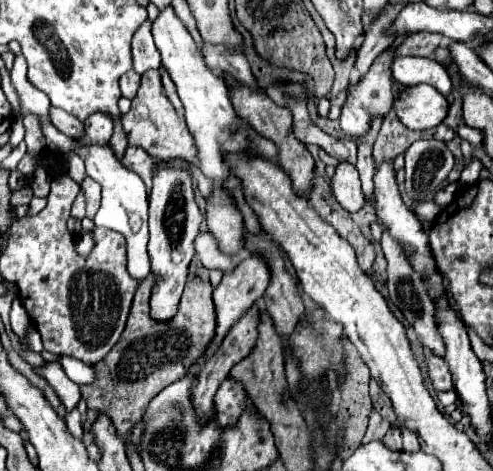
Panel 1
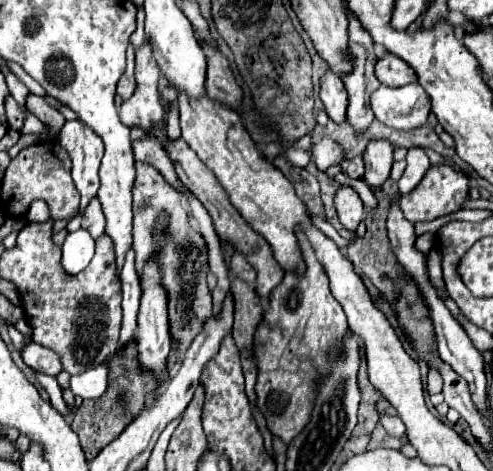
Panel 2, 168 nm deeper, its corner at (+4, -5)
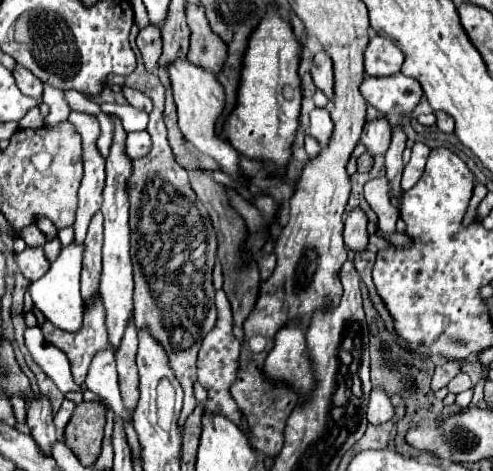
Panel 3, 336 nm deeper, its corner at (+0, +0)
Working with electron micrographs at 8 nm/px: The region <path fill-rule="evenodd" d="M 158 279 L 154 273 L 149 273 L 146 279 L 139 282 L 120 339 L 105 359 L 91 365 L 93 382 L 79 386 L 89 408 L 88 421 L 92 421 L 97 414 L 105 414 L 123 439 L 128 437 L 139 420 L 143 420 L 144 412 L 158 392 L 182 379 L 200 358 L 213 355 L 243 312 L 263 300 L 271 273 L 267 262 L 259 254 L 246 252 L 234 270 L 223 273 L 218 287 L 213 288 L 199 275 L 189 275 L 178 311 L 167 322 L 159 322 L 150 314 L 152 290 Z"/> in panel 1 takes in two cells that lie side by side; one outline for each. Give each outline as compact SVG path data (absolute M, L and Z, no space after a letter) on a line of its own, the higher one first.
M244 253L244 258L230 272L223 273L222 281L218 287L213 288L212 297L213 305L216 310L217 327L215 327L215 336L210 346L207 347L205 357L209 357L216 352L217 347L221 343L223 337L230 330L234 322L240 319L243 312L248 311L250 306L256 302L263 300L264 291L267 289L267 284L271 281L271 273L269 273L267 262L264 261L257 253Z
M149 273L139 282L129 311L128 320L120 339L105 359L92 364L93 382L79 386L88 405L88 421L97 414L105 414L115 425L118 435L126 439L131 428L143 420L144 412L158 392L182 379L214 340L217 327L213 305L213 287L199 275L189 275L178 304L178 311L167 322L159 322L150 314L150 299L158 276Z

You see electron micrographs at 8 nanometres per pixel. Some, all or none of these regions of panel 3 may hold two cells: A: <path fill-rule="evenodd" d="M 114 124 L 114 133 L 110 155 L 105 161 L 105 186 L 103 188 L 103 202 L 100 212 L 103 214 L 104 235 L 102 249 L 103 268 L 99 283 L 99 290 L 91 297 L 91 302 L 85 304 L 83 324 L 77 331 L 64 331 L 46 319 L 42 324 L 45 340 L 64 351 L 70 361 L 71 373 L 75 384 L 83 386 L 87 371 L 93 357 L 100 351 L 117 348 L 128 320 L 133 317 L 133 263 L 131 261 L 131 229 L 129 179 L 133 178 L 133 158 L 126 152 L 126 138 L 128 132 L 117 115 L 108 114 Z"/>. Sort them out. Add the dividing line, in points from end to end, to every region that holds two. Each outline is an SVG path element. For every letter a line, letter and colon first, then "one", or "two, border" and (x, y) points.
A: two, border (99, 291), (105, 309), (105, 327), (111, 347)

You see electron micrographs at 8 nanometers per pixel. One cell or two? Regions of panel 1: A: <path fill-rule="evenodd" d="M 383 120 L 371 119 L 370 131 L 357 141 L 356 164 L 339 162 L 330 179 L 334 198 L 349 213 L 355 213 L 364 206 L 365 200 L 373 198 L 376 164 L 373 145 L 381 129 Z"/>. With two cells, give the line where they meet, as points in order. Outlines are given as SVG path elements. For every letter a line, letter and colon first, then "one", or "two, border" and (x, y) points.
A: two, border (355, 164), (360, 182), (365, 199)

